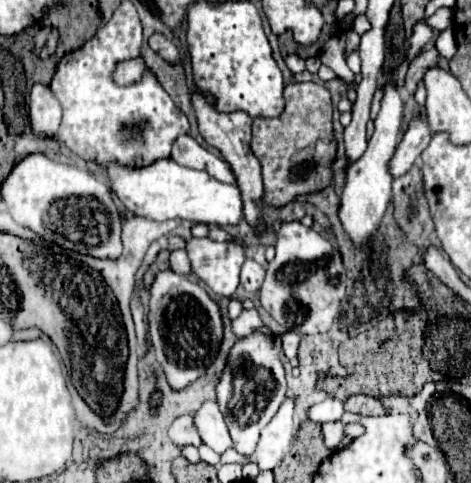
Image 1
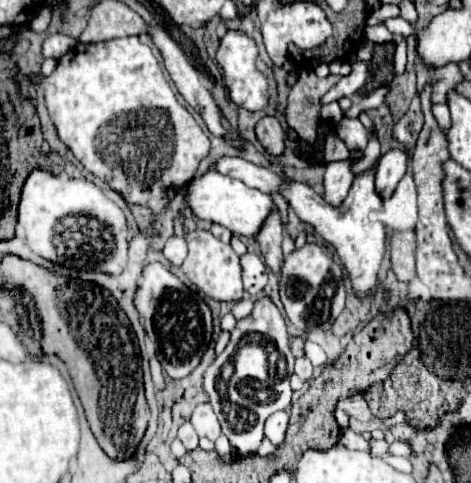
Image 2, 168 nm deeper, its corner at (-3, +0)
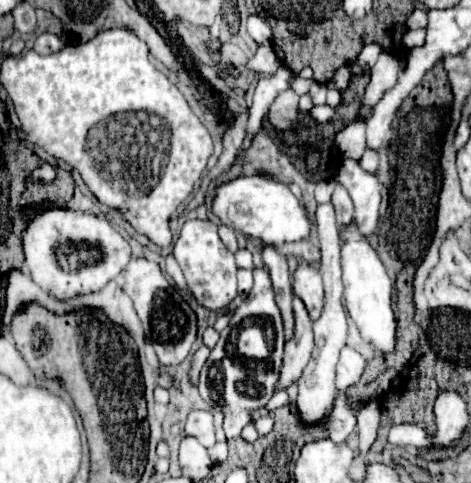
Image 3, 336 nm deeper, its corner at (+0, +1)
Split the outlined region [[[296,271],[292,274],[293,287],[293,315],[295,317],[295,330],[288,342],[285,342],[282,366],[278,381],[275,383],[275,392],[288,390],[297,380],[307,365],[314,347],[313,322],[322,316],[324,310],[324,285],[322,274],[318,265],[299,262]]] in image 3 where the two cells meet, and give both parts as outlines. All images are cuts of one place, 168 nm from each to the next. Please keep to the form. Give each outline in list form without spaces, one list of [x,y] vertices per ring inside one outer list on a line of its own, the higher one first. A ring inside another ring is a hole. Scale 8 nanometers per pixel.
[[[299,262],[292,274],[293,294],[304,302],[312,322],[322,316],[324,310],[324,285],[318,265]]]
[[[293,294],[293,315],[295,330],[288,342],[285,342],[282,366],[278,381],[275,383],[275,392],[288,390],[297,380],[307,365],[314,347],[313,322],[310,319],[304,302]]]

